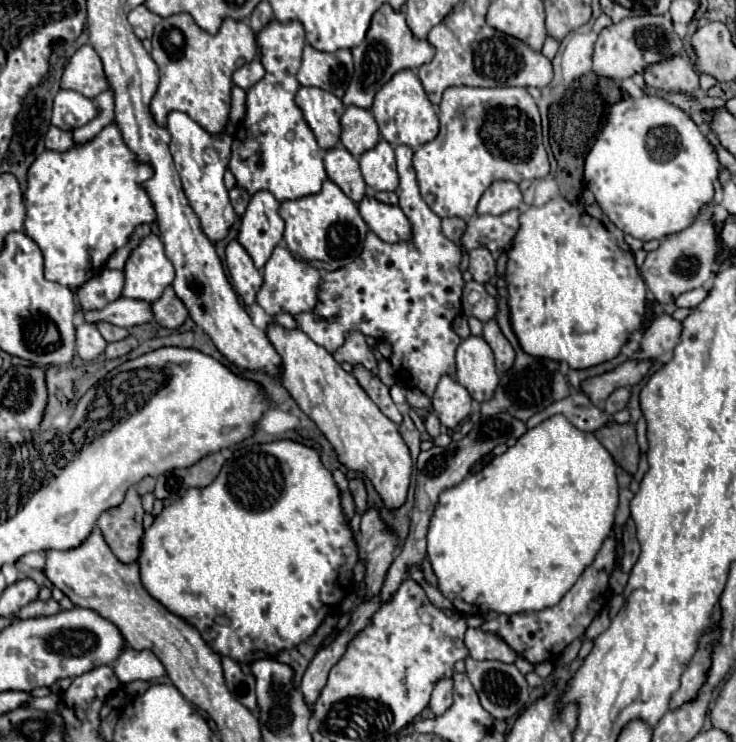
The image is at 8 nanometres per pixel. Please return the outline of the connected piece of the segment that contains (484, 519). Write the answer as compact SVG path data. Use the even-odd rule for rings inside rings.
M554 415L542 421L540 425L528 429L512 447L508 447L502 455L494 457L482 471L469 474L460 485L452 487L452 491L444 491L444 495L440 495L440 501L436 505L428 529L428 559L438 577L438 589L442 591L444 597L452 601L456 611L464 615L484 615L488 611L512 615L512 613L530 613L552 607L566 595L566 591L576 583L582 571L594 561L602 541L612 533L616 507L618 507L618 483L616 483L616 463L612 455L608 455L604 445L592 433L572 427L564 419L564 415Z

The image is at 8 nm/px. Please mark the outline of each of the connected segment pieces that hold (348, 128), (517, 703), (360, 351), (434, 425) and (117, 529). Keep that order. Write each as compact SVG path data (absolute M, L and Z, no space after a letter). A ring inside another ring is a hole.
M350 105L346 107L340 123L342 123L340 141L356 159L364 151L372 149L380 139L380 131L370 109L360 109L356 105Z
M466 657L466 675L476 689L482 707L496 719L510 719L514 717L528 701L530 687L524 679L524 675L514 667L506 665L502 661L476 661L472 657Z
M354 331L352 335L348 335L348 339L344 341L344 345L334 353L334 359L338 363L344 363L344 361L350 363L350 365L362 363L368 369L376 369L376 359L372 355L372 349L368 347L366 337L360 335L358 331Z
M430 413L430 415L426 417L424 427L426 427L426 433L428 433L432 439L436 439L436 437L442 433L442 425L440 425L440 421L438 421L438 417L436 417L434 413Z
M134 487L128 489L124 501L118 507L104 511L96 525L102 531L102 537L110 551L120 563L134 563L140 553L142 539L142 503Z

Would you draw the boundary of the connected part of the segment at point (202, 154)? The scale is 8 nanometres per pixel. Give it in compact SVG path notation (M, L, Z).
M180 111L168 113L166 127L172 135L170 153L174 157L178 173L180 173L184 193L186 193L194 213L198 215L204 233L208 235L210 241L224 239L236 219L236 213L228 199L228 189L224 187L224 171L226 171L228 159L230 159L232 137L224 135L224 133L212 135L206 129L202 129L192 117L188 117L186 113L180 113Z

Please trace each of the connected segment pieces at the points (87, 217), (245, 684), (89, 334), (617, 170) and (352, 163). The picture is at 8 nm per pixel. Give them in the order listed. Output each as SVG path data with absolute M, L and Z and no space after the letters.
M114 123L106 125L94 139L82 145L72 145L64 153L44 149L34 159L26 173L24 197L28 217L24 229L42 251L44 277L48 281L58 281L70 289L80 287L92 275L104 269L108 257L128 243L130 235L140 223L152 223L156 219L150 199L140 187L140 181L148 179L148 175L152 175L148 167L136 167L136 163L132 163L132 155L128 155L128 147L120 139L120 129Z
M222 657L222 667L224 667L224 679L234 695L236 701L240 701L246 709L254 711L256 709L256 691L254 691L254 679L252 675L244 673L240 665L228 657Z
M80 323L76 327L76 355L84 361L92 361L100 357L106 349L104 337L98 333L98 329L92 323Z
M648 93L638 99L626 97L608 107L606 123L584 159L584 183L594 193L598 207L620 231L640 241L662 241L666 235L674 235L690 227L700 209L712 203L714 181L718 175L720 163L716 149L702 133L702 127L698 127L686 111Z
M342 145L326 151L324 165L328 179L332 179L354 203L366 195L366 181L360 173L360 165Z

